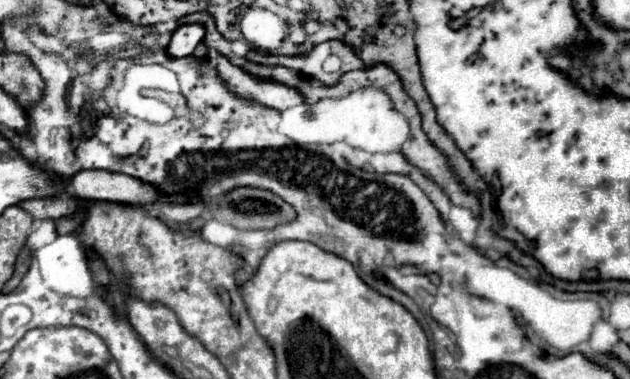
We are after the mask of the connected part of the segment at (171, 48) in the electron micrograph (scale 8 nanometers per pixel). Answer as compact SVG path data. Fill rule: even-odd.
M182 25L172 33L172 39L166 47L166 55L176 59L176 57L188 57L192 55L194 47L202 41L204 37L204 27L202 25Z

